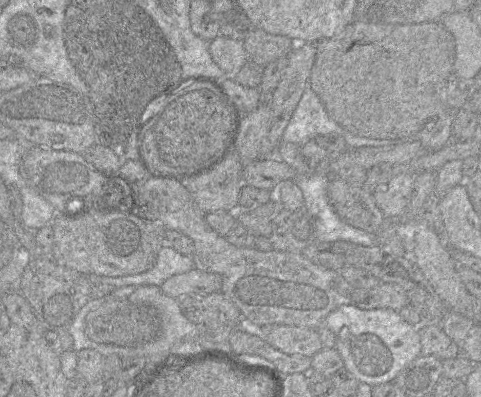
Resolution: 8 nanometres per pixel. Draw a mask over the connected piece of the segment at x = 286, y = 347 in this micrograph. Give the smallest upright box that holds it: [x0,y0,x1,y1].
[256,325,324,357]

